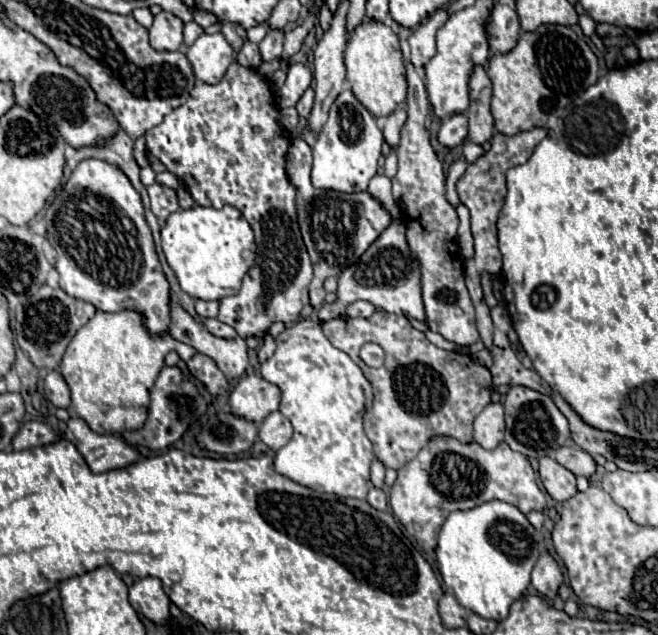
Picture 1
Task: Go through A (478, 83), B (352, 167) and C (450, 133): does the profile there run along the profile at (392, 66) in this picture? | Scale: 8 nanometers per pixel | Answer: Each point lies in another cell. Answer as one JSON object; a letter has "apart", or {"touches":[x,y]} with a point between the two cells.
{"A":"apart","B":{"touches":[361,103]},"C":"apart"}

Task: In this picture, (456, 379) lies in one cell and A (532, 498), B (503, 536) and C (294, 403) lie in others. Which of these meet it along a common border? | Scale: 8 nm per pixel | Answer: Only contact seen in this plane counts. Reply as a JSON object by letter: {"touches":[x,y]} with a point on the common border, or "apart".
{"A":{"touches":[428,440]},"B":"apart","C":{"touches":[352,361]}}

